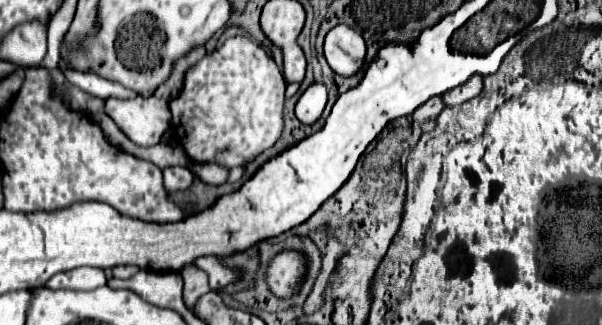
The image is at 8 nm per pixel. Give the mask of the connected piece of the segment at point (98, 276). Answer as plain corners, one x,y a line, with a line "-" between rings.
92,266
58,272
54,274
54,278
48,280
48,288
70,288
70,290
94,290
104,284
106,284
104,270

